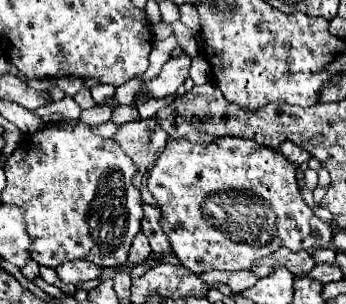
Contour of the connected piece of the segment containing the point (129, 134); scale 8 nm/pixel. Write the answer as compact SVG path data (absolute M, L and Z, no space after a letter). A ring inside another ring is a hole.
M149 118L145 122L139 122L137 126L119 126L117 134L113 136L113 142L119 144L123 152L135 160L139 174L135 174L133 184L141 190L141 198L147 204L155 206L155 198L145 188L145 180L167 144L167 134L161 130L161 126L157 126L153 118Z

